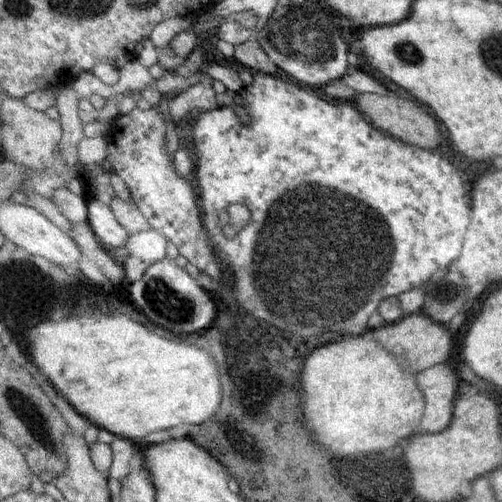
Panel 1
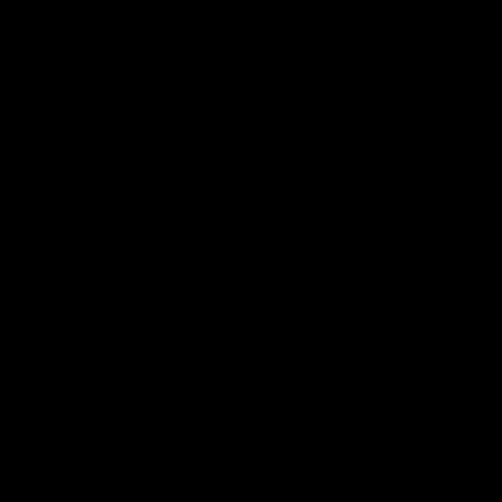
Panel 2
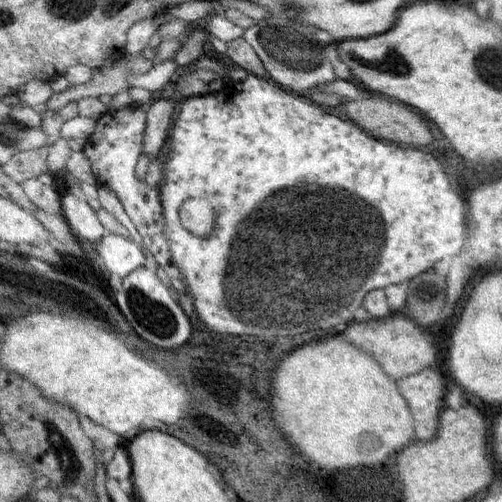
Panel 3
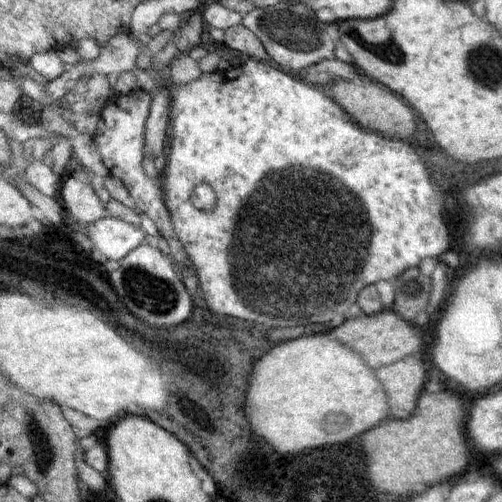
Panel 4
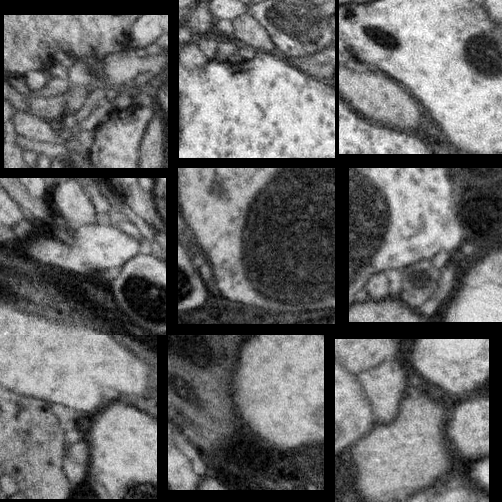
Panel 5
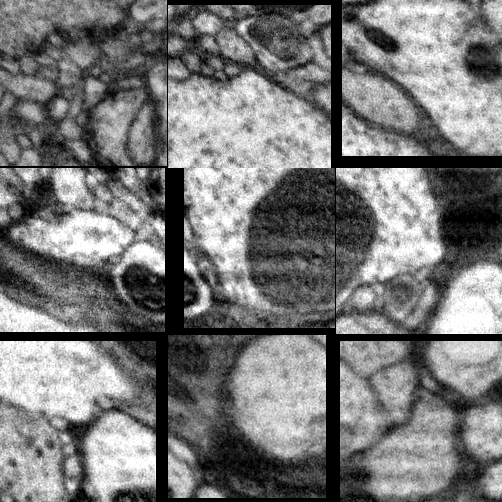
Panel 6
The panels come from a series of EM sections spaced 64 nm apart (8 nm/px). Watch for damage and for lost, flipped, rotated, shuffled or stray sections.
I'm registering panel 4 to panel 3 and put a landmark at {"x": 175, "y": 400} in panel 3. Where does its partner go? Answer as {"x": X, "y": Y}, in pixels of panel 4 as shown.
{"x": 167, "y": 386}

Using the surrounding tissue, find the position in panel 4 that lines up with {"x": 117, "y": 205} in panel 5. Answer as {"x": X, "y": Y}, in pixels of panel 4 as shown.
{"x": 121, "y": 199}

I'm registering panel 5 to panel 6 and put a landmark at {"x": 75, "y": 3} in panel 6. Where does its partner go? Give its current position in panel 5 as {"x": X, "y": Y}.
{"x": 80, "y": 20}

